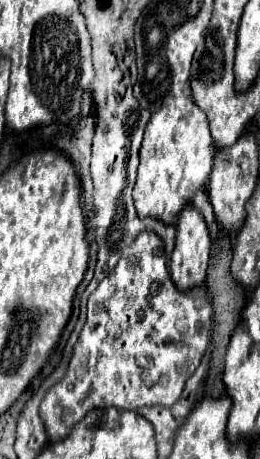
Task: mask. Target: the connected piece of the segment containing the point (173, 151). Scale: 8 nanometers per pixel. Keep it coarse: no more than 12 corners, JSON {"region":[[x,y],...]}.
{"region":[[190,83],[151,114],[139,218],[173,224],[209,180],[215,146]]}

